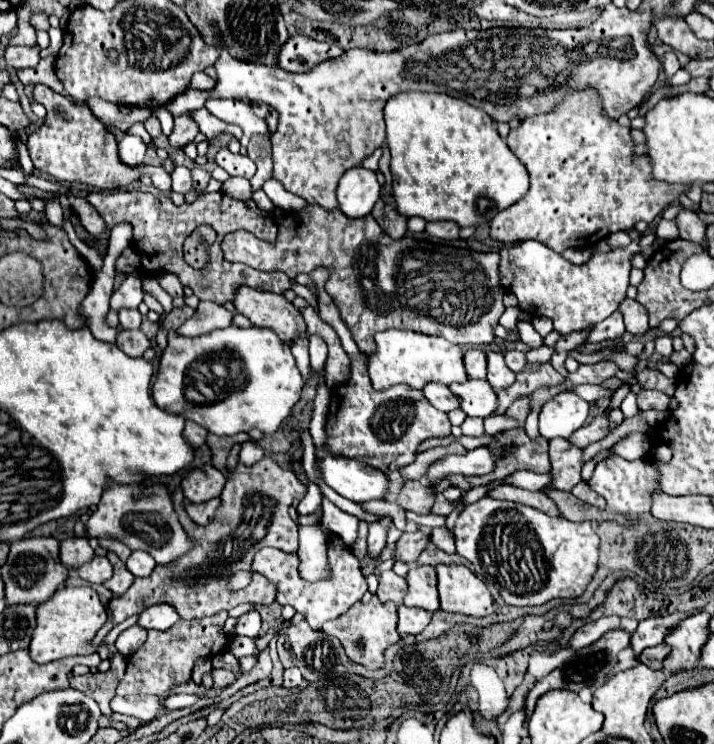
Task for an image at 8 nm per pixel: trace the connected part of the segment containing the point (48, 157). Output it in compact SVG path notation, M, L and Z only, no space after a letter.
M42 84L34 86L34 100L46 108L44 124L36 132L30 132L26 140L36 170L52 176L58 182L84 182L98 190L126 188L148 174L158 190L170 190L170 174L162 166L126 166L120 160L114 134L90 112L86 104L78 104L72 98L58 94Z

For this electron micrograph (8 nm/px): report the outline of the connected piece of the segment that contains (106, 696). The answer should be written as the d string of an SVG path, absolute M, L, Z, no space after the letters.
M116 652L112 656L112 666L108 672L88 672L82 676L72 676L70 686L80 688L88 696L92 696L98 702L102 714L112 716L110 701L115 696L116 687L125 674L126 661L120 652Z

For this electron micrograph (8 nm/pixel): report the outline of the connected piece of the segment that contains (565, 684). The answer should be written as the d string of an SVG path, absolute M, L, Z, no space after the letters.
M610 630L610 632L606 632L600 640L596 640L594 644L590 644L590 646L582 648L582 650L576 650L570 660L566 660L560 668L556 668L554 672L550 672L542 682L538 682L538 684L530 690L530 694L528 694L528 698L526 698L526 716L530 718L532 708L536 706L536 700L538 700L544 692L548 692L548 690L554 690L554 688L568 688L568 690L578 692L578 690L582 690L584 686L592 686L594 682L604 682L604 680L612 674L614 666L618 664L618 654L630 644L630 636L632 636L632 634L630 634L628 630Z

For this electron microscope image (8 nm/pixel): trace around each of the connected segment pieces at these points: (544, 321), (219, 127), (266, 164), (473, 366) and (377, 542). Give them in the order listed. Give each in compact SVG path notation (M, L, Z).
M534 316L532 326L536 328L536 332L540 336L548 336L552 332L552 322L550 322L550 318L544 318L544 316Z
M202 108L202 110L192 110L192 112L190 112L190 118L198 124L200 130L204 130L204 136L206 136L206 138L214 138L214 136L218 136L222 133L231 134L236 138L241 138L243 135L243 131L239 126L218 120L218 118L212 116L206 108Z
M254 136L248 144L248 156L254 160L256 164L256 174L252 176L250 184L254 190L262 188L262 184L272 178L272 146L270 140L264 136Z
M480 348L464 352L464 368L470 378L486 378L486 354Z
M390 516L380 518L376 524L370 524L370 534L368 534L368 554L370 556L380 556L384 544L386 544L386 536L388 536L388 526L392 524Z

